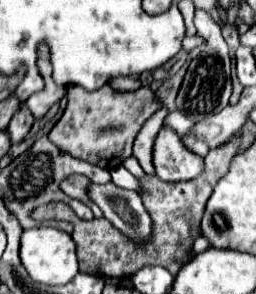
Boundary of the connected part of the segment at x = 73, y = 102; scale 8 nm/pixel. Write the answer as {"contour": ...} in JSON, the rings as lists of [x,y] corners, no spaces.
{"contour":[[[103,84],[99,90],[85,90],[81,86],[69,86],[67,88],[67,108],[59,122],[51,128],[49,140],[59,146],[63,152],[79,158],[89,160],[93,156],[105,156],[109,146],[113,144],[113,138],[107,138],[109,134],[117,134],[119,142],[119,162],[131,156],[133,142],[143,124],[163,106],[161,100],[155,96],[155,92],[149,86],[143,86],[135,92],[117,92],[109,84]]]}

